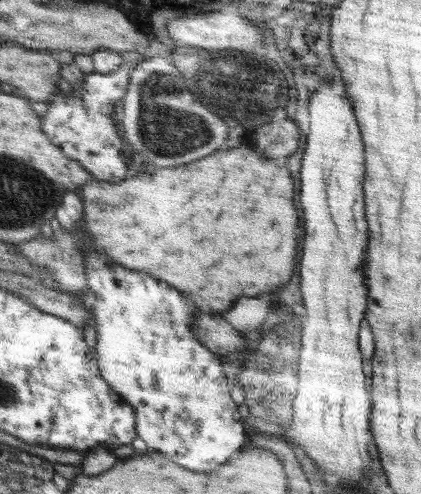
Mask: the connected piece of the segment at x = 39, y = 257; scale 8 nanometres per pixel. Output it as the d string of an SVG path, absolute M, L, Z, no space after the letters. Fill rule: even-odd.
M58 232L54 240L48 240L44 236L38 236L36 240L30 240L28 244L18 243L16 248L22 250L34 264L44 266L54 278L58 280L58 288L62 292L82 292L86 290L86 276L80 256L78 238L68 232Z

